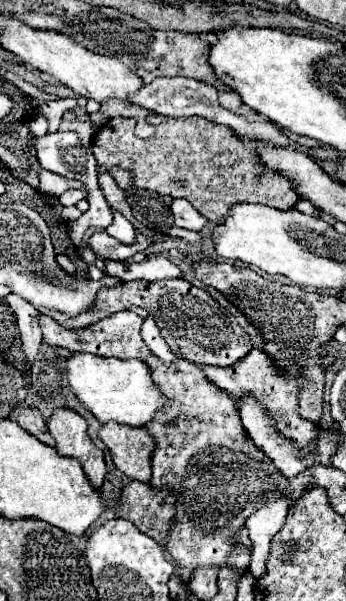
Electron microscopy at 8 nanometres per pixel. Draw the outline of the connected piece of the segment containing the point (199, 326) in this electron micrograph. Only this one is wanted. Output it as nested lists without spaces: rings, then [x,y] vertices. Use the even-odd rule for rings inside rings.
[[[164,279],[164,281],[128,281],[118,287],[102,287],[96,295],[96,303],[88,313],[80,317],[64,317],[62,313],[50,313],[60,325],[68,329],[88,327],[112,313],[130,309],[132,305],[140,305],[148,309],[148,313],[160,325],[164,339],[172,347],[172,351],[188,361],[196,361],[200,365],[216,365],[216,367],[230,367],[242,361],[250,349],[252,341],[250,335],[240,327],[238,319],[224,309],[208,291],[190,285],[184,279]]]

